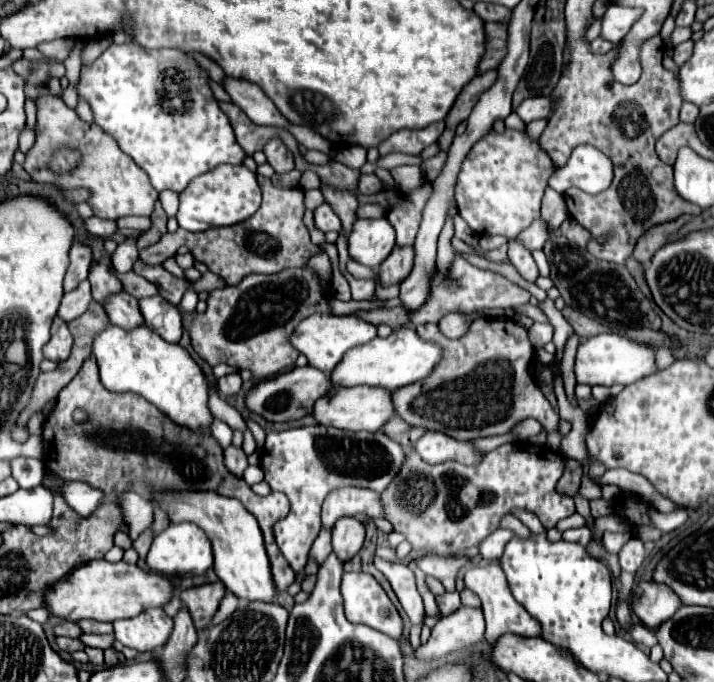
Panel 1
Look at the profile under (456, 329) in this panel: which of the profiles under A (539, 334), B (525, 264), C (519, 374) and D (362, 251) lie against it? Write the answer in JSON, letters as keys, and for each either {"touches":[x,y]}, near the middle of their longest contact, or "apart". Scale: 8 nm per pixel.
{"A":"apart","B":"apart","C":{"touches":[454,338]},"D":"apart"}

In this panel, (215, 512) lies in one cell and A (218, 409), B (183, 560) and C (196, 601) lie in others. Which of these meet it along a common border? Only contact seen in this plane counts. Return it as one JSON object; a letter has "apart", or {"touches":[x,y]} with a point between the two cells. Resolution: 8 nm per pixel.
{"A":"apart","B":{"touches":[204,534]},"C":{"touches":[222,584]}}

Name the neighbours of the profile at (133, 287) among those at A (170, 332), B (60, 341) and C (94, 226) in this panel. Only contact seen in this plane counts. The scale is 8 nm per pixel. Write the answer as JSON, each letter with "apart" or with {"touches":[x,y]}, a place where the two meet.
{"A":{"touches":[148,297]},"B":"apart","C":"apart"}

